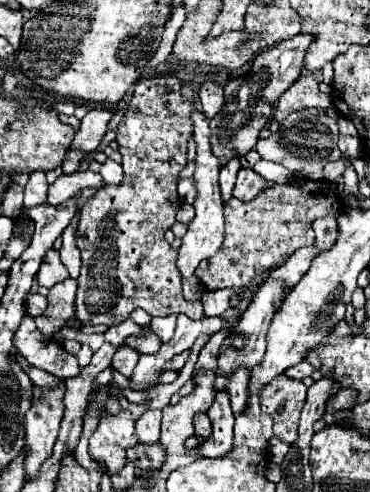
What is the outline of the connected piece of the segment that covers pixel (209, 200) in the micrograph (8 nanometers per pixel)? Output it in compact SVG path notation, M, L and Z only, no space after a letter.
M196 109L192 113L192 123L194 123L194 133L192 139L196 141L196 173L194 173L194 187L198 191L196 201L194 201L194 209L196 209L196 217L188 223L188 231L182 237L182 247L178 249L178 269L182 273L184 279L184 297L186 299L200 299L202 297L202 287L194 275L194 269L198 267L198 263L206 257L212 257L224 241L224 211L222 211L222 197L220 197L220 187L218 187L218 171L222 167L222 163L218 163L218 157L210 151L210 127L208 127L208 119Z

